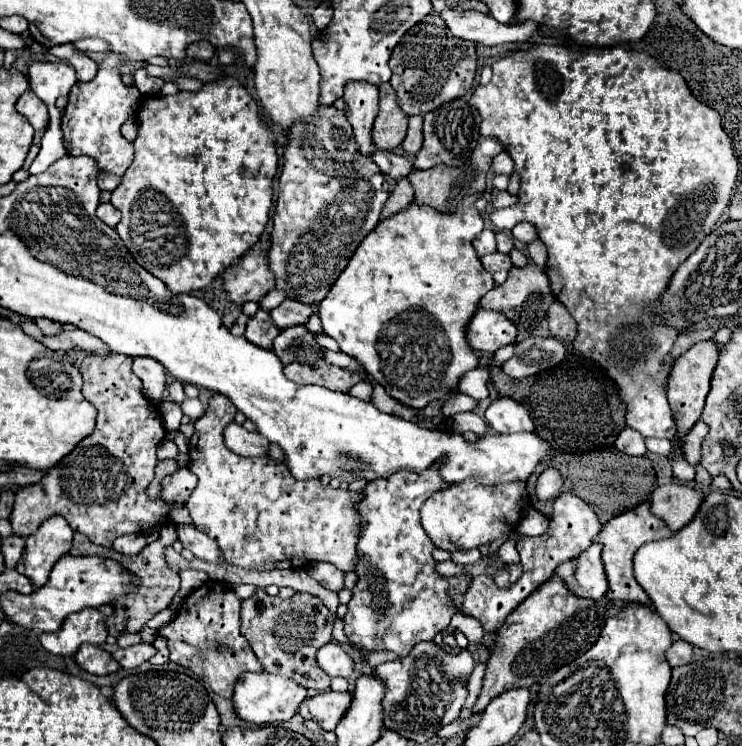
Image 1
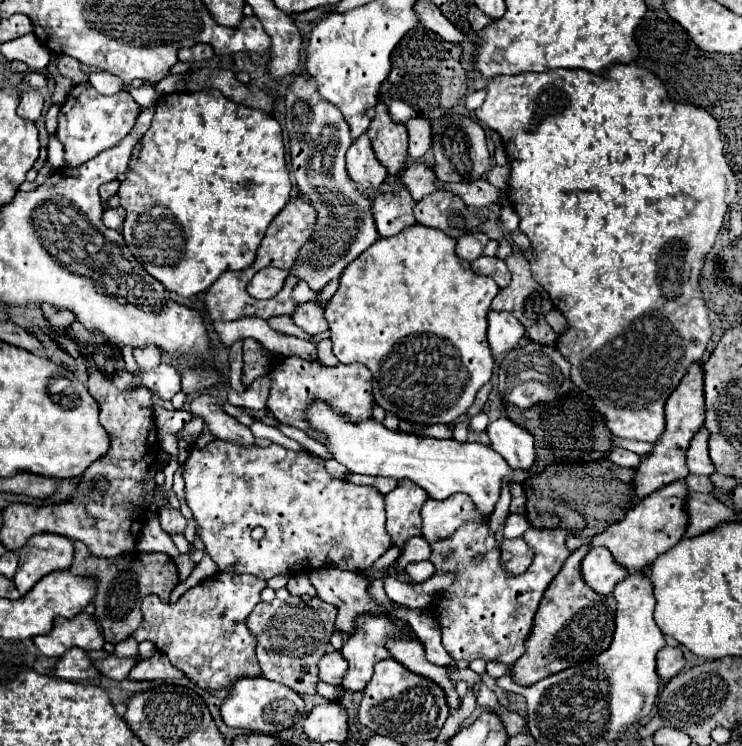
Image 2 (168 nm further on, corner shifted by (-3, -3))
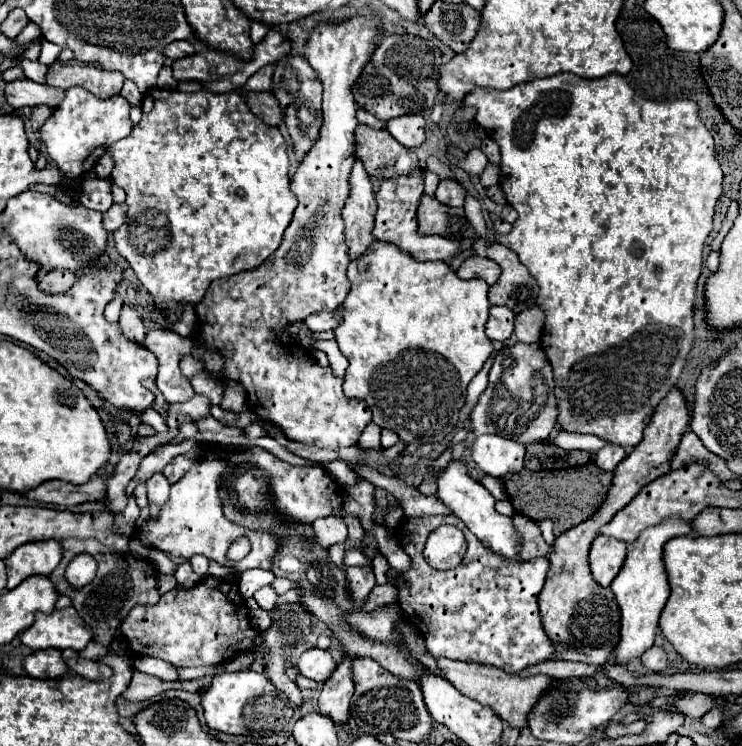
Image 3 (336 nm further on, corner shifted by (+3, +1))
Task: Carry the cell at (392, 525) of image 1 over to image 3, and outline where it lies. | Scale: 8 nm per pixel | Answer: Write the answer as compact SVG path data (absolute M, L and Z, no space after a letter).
M350 656L334 670L334 674L322 684L318 696L318 712L328 716L334 726L346 726L350 718L350 698L354 694L354 682L350 680Z

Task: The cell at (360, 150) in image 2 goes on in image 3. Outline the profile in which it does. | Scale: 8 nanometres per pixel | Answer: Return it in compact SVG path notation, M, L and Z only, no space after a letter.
M360 160L354 162L350 176L350 198L342 210L342 218L346 224L346 242L350 258L360 258L366 248L374 242L372 228L376 216L376 200L370 178Z

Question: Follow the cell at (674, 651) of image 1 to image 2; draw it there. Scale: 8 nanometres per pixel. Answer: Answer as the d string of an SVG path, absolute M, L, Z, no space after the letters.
M666 646L664 650L658 652L656 662L658 662L658 666L656 666L658 668L658 676L662 680L670 680L672 676L680 674L684 664L686 664L682 650L680 648L670 648L670 646Z

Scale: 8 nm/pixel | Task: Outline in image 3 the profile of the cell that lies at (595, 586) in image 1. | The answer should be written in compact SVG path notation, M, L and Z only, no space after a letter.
M598 536L590 548L590 568L592 576L600 586L610 586L618 576L624 558L628 552L628 544L622 540L614 540L608 536Z

